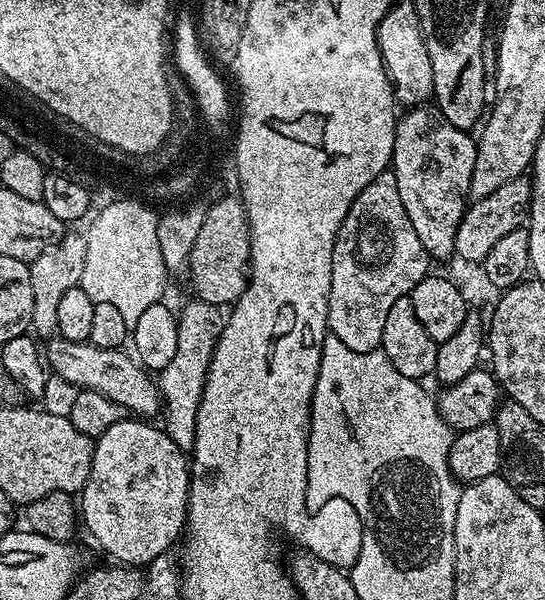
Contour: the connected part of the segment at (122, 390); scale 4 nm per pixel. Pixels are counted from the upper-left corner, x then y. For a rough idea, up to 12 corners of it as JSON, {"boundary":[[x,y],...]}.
{"boundary":[[55,340],[46,365],[135,416],[160,413],[156,379],[130,353]]}

